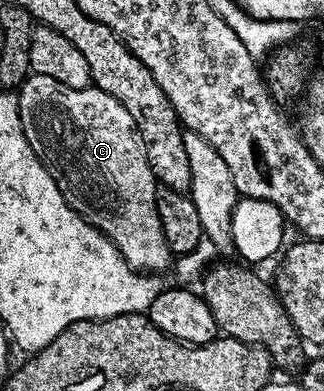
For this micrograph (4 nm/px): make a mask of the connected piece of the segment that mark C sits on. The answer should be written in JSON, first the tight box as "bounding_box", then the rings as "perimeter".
{"bounding_box":[17,73,173,273],"perimeter":[[[34,73],[28,75],[22,87],[18,88],[17,98],[19,100],[19,116],[21,117],[23,132],[33,149],[33,153],[46,165],[48,173],[55,178],[55,184],[61,189],[65,201],[75,212],[82,215],[83,220],[91,224],[92,227],[98,229],[122,253],[127,264],[134,267],[135,270],[144,273],[159,273],[155,271],[165,270],[170,263],[172,266],[173,252],[165,241],[165,233],[161,229],[161,217],[157,213],[157,201],[155,200],[157,180],[147,160],[147,148],[143,145],[143,136],[139,128],[135,126],[135,119],[129,113],[129,109],[125,109],[121,105],[121,101],[117,101],[112,95],[102,91],[100,87],[92,85],[85,89],[69,89],[69,85],[61,85],[61,81],[53,81],[53,77],[45,77]]]}

